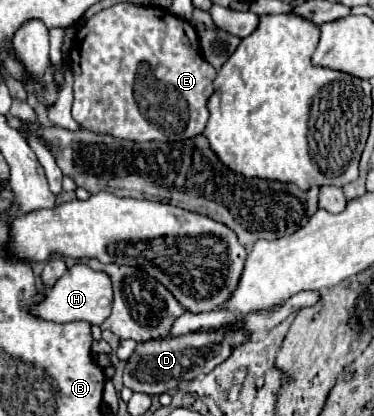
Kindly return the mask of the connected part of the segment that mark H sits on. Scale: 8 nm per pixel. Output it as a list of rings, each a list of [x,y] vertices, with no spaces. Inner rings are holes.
[[[74,265],[70,271],[66,271],[60,281],[52,289],[40,289],[44,293],[44,301],[32,309],[34,315],[56,321],[56,323],[68,323],[68,321],[88,321],[88,323],[102,323],[110,311],[112,311],[112,281],[106,273],[94,271],[88,265]]]

